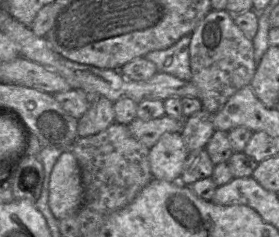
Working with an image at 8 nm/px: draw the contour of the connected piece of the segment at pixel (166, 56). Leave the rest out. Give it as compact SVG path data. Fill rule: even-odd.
M191 34L185 35L167 49L147 53L145 58L155 64L158 73L166 73L184 81L191 81L191 38Z

